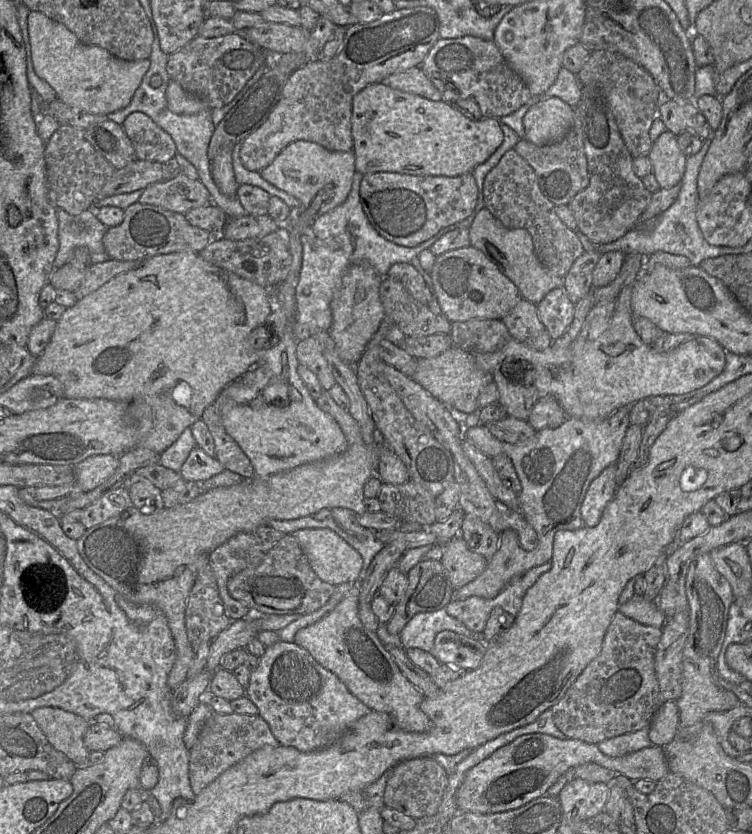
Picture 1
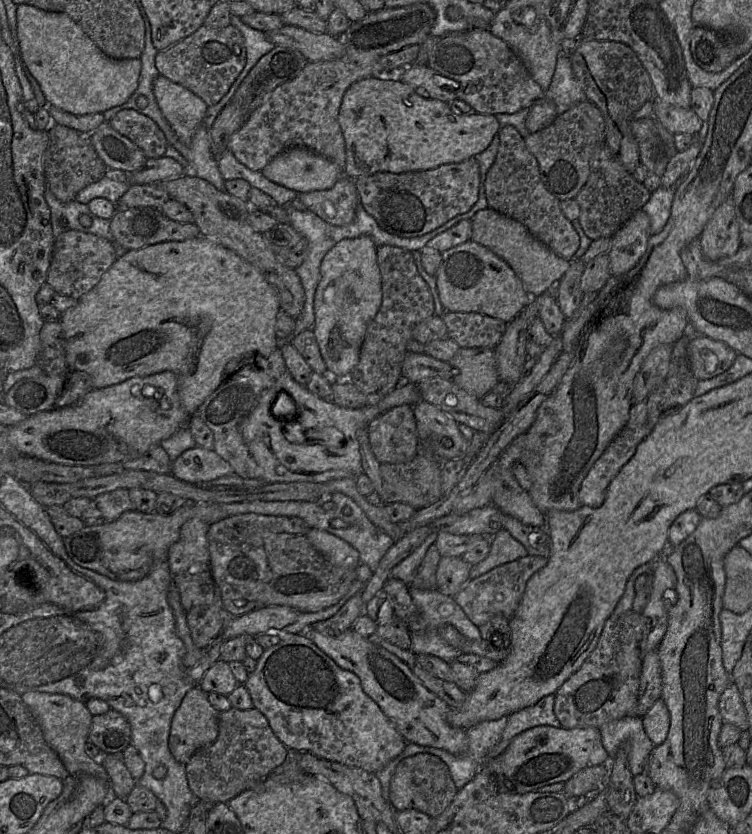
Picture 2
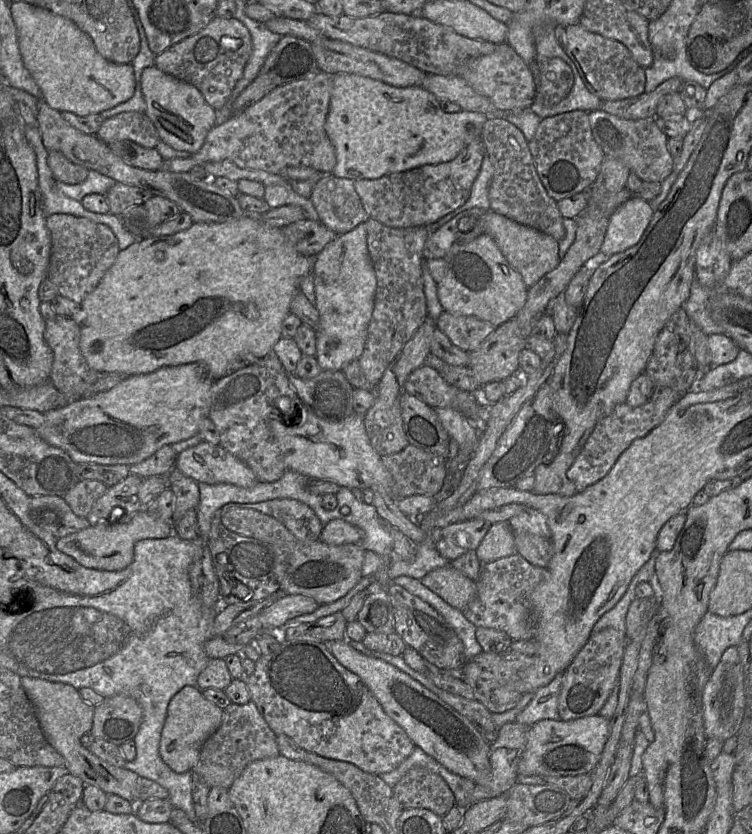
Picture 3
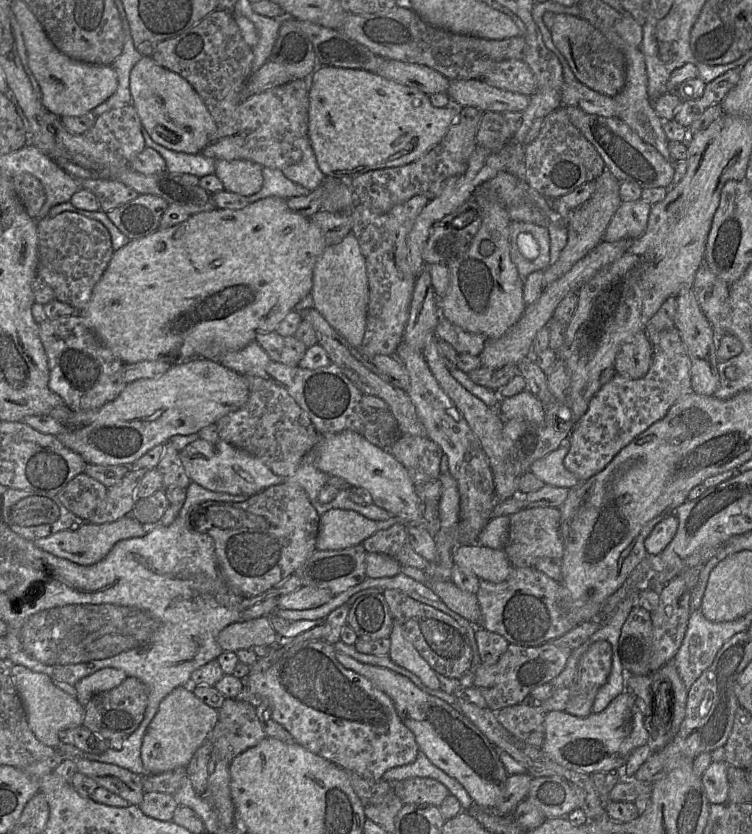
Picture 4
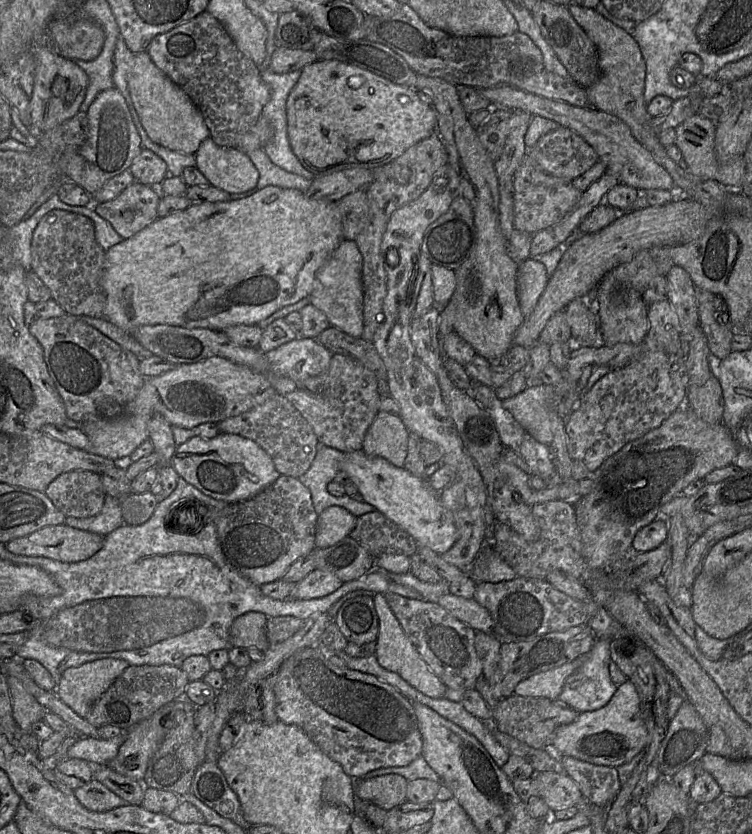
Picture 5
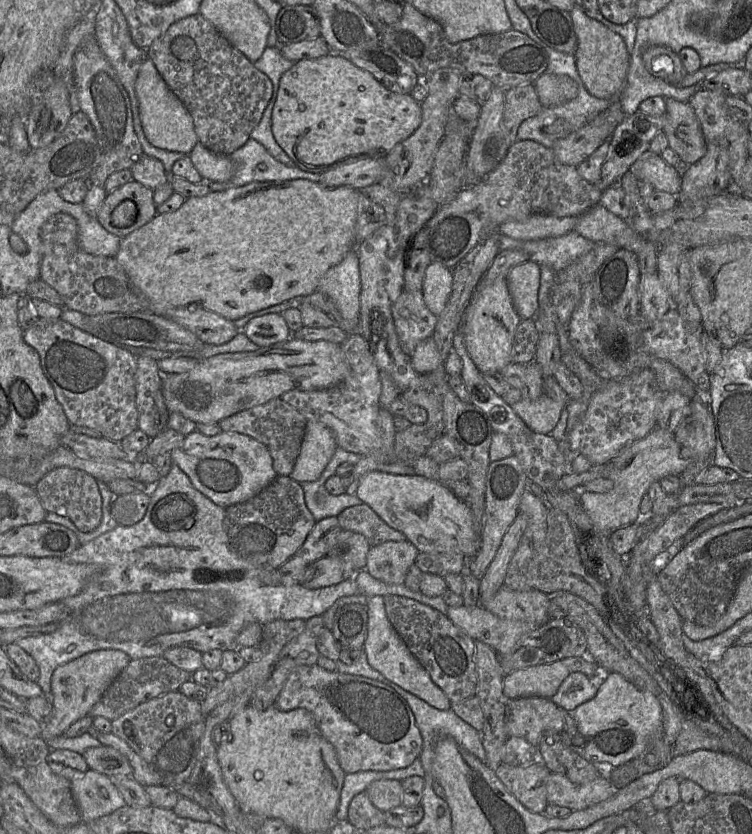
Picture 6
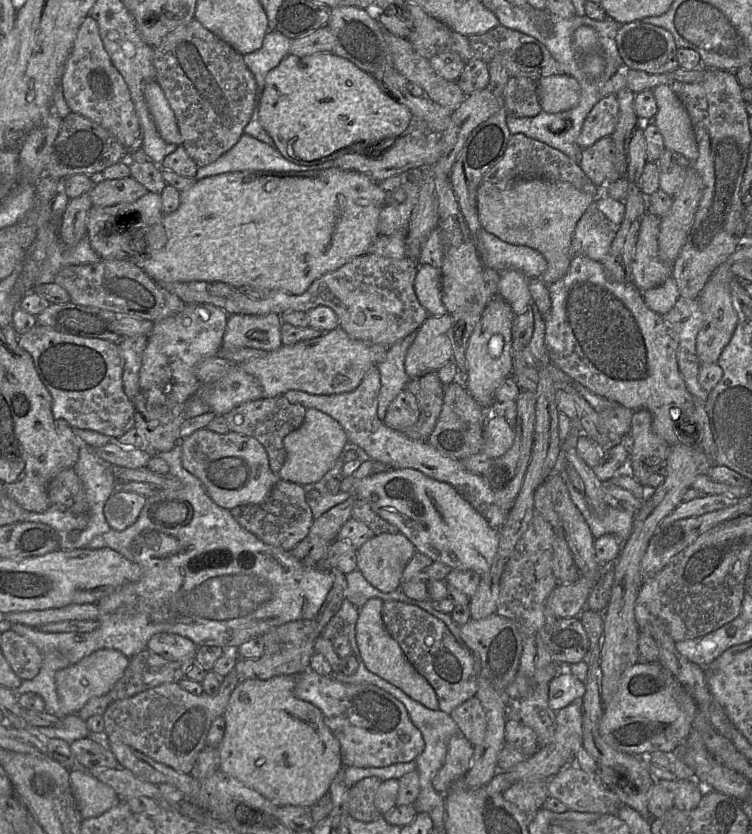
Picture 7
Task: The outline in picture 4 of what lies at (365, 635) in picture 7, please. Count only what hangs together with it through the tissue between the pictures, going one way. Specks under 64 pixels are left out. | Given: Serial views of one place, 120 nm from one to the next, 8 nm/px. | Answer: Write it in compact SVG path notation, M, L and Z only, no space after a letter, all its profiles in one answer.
M396 622L393 623L389 639L391 645L388 656L395 664L415 674L427 687L435 690L440 689L437 673L404 636L401 626Z

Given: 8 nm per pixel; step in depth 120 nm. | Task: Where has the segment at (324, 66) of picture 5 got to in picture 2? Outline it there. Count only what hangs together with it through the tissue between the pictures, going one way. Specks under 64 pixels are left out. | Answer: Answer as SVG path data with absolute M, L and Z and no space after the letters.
M370 77L356 81L346 90L338 114L346 147L343 175L357 179L379 172L401 174L459 163L483 152L497 135L501 125L495 115L456 114L447 102L426 98L416 89L400 80Z

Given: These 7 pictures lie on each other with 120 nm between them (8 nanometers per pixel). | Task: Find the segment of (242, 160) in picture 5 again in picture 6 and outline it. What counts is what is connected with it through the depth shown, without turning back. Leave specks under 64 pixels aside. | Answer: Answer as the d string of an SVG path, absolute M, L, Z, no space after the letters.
M201 143L194 146L189 158L204 179L225 182L234 175L235 167L229 155L214 153Z

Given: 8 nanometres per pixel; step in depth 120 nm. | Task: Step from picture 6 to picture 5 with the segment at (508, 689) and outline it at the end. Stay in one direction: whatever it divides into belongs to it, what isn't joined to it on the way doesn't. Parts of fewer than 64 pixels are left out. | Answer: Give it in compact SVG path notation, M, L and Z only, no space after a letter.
M579 657L560 667L535 674L518 683L513 695L557 700L566 679L578 669L581 661L582 657Z

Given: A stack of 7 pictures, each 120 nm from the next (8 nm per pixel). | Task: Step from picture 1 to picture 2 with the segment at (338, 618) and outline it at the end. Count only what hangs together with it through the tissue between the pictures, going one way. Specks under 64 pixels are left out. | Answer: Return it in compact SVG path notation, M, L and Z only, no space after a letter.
M313 628L305 634L340 668L353 672L360 679L364 693L380 707L406 742L439 748L454 755L467 750L467 730L448 723L449 706L430 692L397 656L373 644L352 628L339 636L324 635Z

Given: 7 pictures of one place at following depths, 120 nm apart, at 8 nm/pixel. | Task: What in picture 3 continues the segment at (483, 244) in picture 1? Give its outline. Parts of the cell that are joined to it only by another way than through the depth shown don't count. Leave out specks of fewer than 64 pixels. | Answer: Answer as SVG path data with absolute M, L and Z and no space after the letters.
M487 210L484 216L484 233L490 235L509 264L521 275L525 285L529 288L560 263L558 241L532 227L528 227Z

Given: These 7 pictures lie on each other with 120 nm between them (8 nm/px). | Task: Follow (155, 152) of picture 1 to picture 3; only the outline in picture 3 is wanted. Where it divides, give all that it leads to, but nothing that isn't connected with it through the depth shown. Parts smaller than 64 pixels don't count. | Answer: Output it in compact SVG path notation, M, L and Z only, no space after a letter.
M136 111L121 112L104 119L96 136L106 144L119 140L130 140L145 148L156 148L160 141L152 121Z

